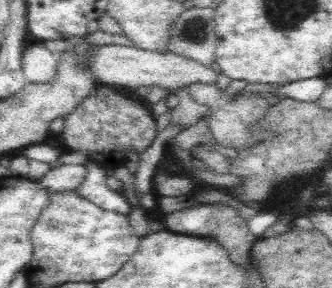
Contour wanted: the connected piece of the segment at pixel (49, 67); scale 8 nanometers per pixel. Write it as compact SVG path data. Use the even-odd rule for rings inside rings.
M40 41L23 48L22 70L30 83L43 83L53 79L56 74L58 54L53 54Z

